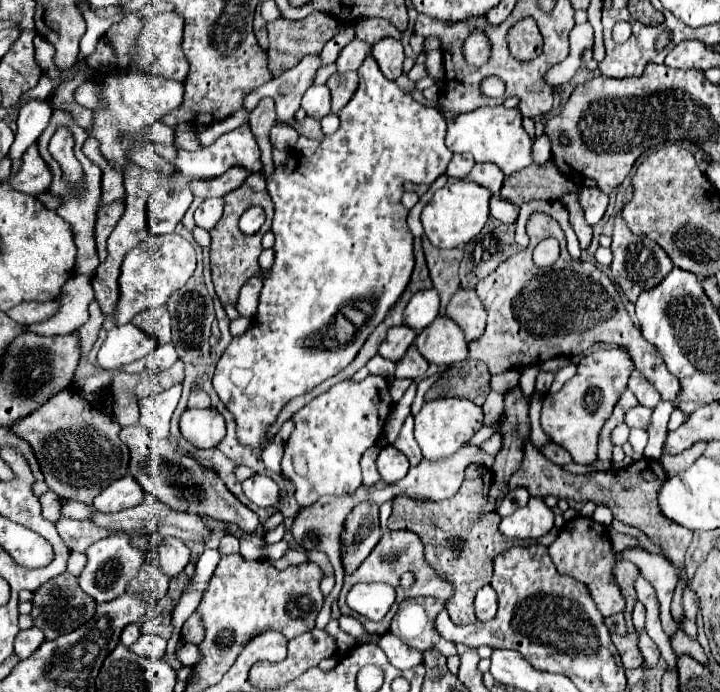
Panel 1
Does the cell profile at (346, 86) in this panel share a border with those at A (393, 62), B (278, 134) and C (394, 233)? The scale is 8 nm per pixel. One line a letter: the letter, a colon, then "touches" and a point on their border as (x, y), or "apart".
A: apart
B: apart
C: touches (352, 94)

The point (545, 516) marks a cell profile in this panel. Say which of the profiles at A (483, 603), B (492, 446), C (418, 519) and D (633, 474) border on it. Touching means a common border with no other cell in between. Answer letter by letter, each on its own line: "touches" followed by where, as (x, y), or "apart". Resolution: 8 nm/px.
A: apart
B: apart
C: touches (520, 538)
D: touches (537, 496)

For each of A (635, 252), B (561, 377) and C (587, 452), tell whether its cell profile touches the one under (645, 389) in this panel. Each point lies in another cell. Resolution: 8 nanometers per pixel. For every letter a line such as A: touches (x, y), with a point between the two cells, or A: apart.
A: apart
B: apart
C: touches (627, 378)

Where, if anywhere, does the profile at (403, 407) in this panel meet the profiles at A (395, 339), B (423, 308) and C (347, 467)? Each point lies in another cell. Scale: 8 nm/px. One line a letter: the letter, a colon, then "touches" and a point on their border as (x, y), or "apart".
A: apart
B: apart
C: touches (386, 420)

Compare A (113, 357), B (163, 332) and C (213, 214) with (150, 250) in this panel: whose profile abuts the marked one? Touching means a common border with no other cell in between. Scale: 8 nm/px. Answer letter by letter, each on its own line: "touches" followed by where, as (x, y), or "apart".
A: touches (123, 323)
B: touches (145, 309)
C: apart

